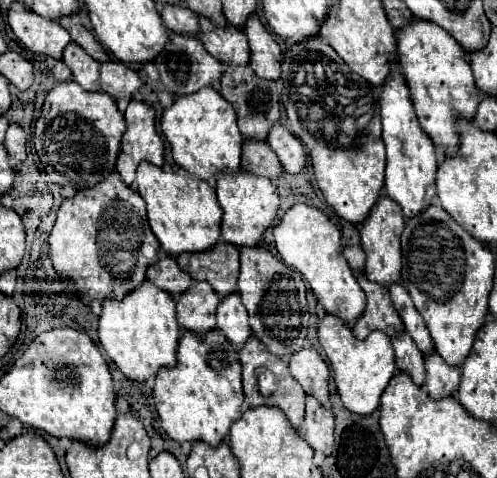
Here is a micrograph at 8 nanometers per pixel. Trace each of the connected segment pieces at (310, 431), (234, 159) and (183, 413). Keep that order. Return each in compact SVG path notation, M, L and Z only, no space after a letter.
M314 397L306 399L306 419L302 427L302 437L306 443L324 455L334 451L334 415L328 407L320 407Z
M204 87L194 95L176 97L174 105L164 109L160 127L170 141L174 161L192 177L202 181L214 181L220 173L240 171L244 137L238 131L234 107L226 99L222 99L216 89Z
M184 331L180 345L178 345L178 365L172 369L162 369L156 375L156 385L154 385L156 411L160 415L166 435L178 443L204 441L212 447L218 447L224 441L224 437L228 435L230 425L242 417L244 393L242 393L240 377L242 377L242 369L240 369L238 353L226 341L222 331L208 331L202 335Z

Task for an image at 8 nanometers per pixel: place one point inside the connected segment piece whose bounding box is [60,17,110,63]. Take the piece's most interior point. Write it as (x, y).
(79, 35)

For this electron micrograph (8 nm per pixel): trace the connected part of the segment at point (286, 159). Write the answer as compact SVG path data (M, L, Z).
M274 123L268 135L268 145L278 155L282 167L290 175L298 175L306 167L306 149L304 145L282 125Z

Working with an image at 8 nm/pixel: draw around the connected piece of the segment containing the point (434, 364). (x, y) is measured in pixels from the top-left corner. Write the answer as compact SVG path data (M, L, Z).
M438 353L426 357L426 373L428 375L426 375L424 389L430 395L430 399L438 401L442 397L456 393L460 383L460 369L446 365Z

